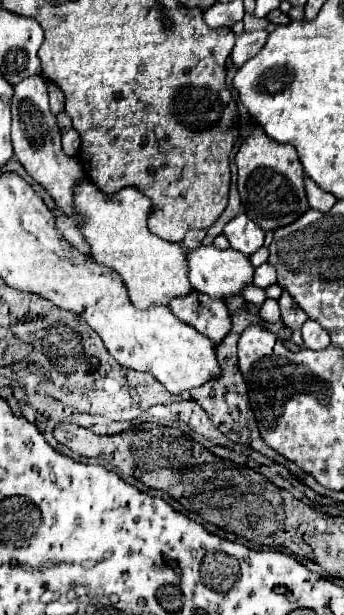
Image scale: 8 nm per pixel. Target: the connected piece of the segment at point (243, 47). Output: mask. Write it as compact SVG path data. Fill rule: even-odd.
M242 32L236 34L236 44L234 50L230 54L230 60L236 68L240 68L246 60L250 60L252 56L258 54L258 50L264 46L268 32Z

